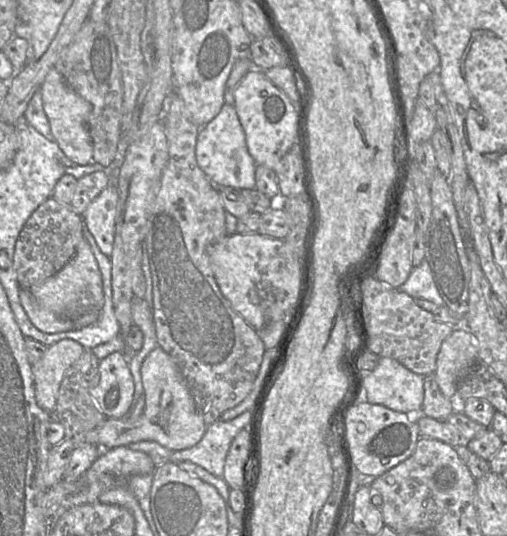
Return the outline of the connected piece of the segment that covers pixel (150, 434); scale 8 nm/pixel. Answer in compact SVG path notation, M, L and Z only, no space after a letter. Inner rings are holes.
M159 346L144 360L141 376L146 397L143 414L137 420L106 419L98 429L98 446L111 449L140 441L155 441L173 452L195 446L208 425L197 411L188 384L174 360Z

